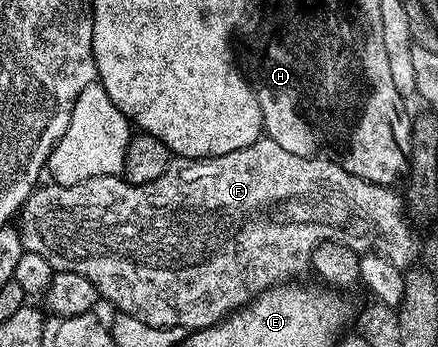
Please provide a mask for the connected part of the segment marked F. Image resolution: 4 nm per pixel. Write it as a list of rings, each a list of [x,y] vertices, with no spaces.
[[[265,135],[259,137],[257,141],[248,143],[248,147],[240,147],[240,151],[228,151],[228,155],[175,160],[168,167],[168,171],[160,175],[160,179],[147,185],[133,185],[118,175],[84,179],[75,185],[53,183],[44,185],[35,188],[20,210],[22,222],[17,222],[16,228],[19,237],[22,238],[23,250],[40,255],[40,259],[48,259],[48,263],[55,271],[76,271],[84,275],[84,279],[89,279],[92,287],[96,287],[98,296],[103,302],[111,301],[117,312],[135,316],[136,319],[143,320],[144,323],[156,328],[184,327],[188,331],[193,331],[218,324],[223,317],[229,317],[231,313],[237,313],[243,305],[249,305],[264,290],[293,282],[290,281],[293,277],[300,276],[305,269],[309,270],[310,256],[315,245],[323,243],[346,245],[359,255],[379,253],[400,270],[413,266],[417,262],[414,260],[422,253],[422,241],[414,234],[409,219],[405,217],[405,213],[408,213],[407,206],[399,194],[398,197],[394,194],[393,188],[368,183],[344,171],[344,167],[340,167],[336,162],[327,161],[325,157],[292,155],[292,151],[284,151],[284,147],[272,143],[272,139]]]

